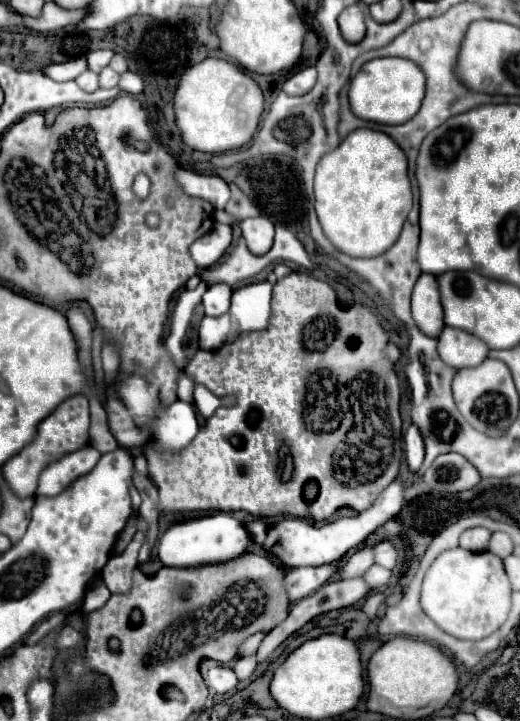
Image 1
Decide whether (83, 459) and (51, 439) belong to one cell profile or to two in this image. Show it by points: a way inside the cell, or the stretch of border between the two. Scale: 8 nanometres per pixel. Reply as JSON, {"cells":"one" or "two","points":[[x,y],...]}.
{"cells":"two","points":[[35,495],[40,474],[50,464],[90,445]]}

